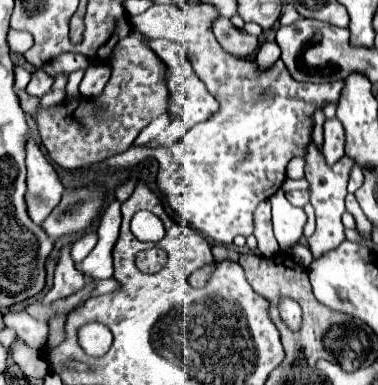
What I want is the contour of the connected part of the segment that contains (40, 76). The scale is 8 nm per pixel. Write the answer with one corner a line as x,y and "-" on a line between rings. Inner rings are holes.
38,68
38,70
34,70
34,74
26,86
26,94
42,98
44,94
48,94
52,90
52,84
54,84
54,80
44,70

